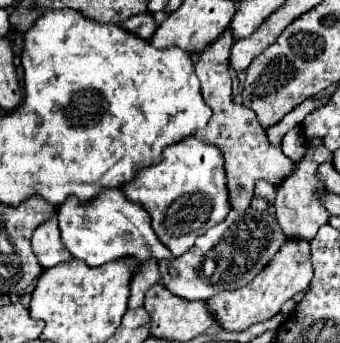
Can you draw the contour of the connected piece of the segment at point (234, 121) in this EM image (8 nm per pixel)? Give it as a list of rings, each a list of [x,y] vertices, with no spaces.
[[[225,31],[215,43],[211,43],[211,47],[207,47],[199,55],[199,59],[195,63],[195,71],[201,81],[201,95],[203,95],[205,103],[211,107],[213,115],[211,115],[209,123],[203,129],[199,129],[193,137],[197,137],[199,141],[217,145],[223,151],[231,207],[235,211],[245,211],[253,199],[255,183],[259,179],[265,179],[271,185],[279,185],[285,179],[285,175],[291,175],[295,163],[283,155],[281,147],[275,147],[269,143],[265,129],[259,125],[257,115],[251,109],[233,103],[231,69],[229,69],[231,45],[233,45],[233,37],[229,31]]]

